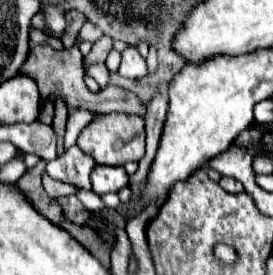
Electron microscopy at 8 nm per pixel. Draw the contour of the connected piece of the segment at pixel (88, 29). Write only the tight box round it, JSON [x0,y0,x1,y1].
[78,22,104,43]

